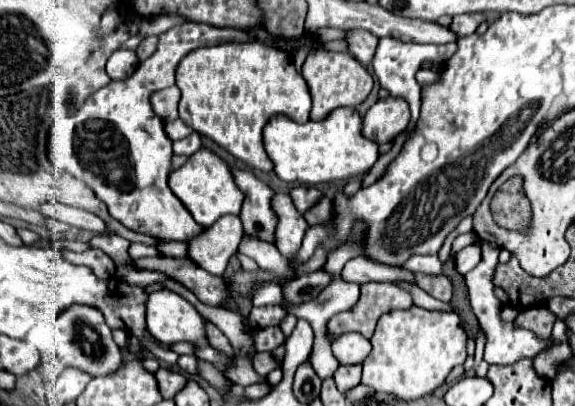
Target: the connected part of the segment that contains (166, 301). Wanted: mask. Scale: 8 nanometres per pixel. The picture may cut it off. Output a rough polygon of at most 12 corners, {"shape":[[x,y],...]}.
{"shape":[[175,291],[149,293],[147,329],[169,345],[193,341],[205,351],[205,319]]}

